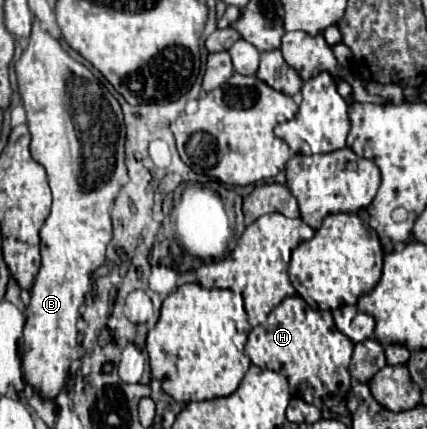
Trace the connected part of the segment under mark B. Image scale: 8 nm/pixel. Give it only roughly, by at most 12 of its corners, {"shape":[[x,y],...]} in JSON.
{"shape":[[34,19],[16,61],[52,211],[22,335],[66,389],[128,183],[116,97]]}

